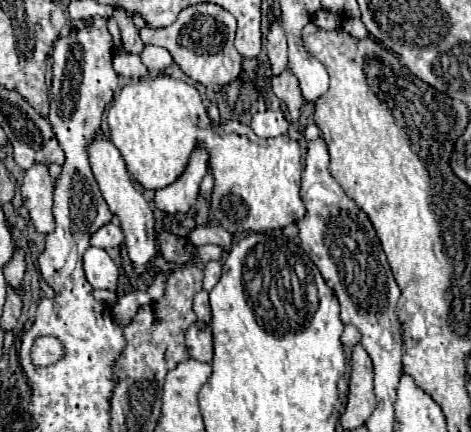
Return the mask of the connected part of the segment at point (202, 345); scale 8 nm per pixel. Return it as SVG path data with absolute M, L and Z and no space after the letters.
M196 322L186 332L186 348L190 358L212 362L212 330L206 322Z

